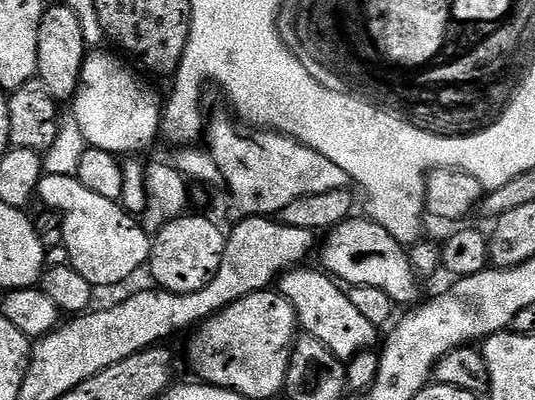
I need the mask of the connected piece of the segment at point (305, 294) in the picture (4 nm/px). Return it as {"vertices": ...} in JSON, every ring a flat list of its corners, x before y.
{"vertices":[[300,265,283,272,277,280,277,290,293,305,299,318,299,326,306,334,317,337,337,358,349,361,362,351,376,346,377,329,349,301,346,290,322,269]]}

